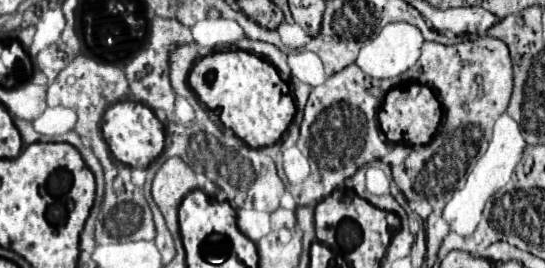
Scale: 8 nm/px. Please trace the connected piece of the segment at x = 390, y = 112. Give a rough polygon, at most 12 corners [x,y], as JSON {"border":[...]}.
{"border":[[400,84],[378,112],[384,136],[428,144],[442,106],[428,86]]}

